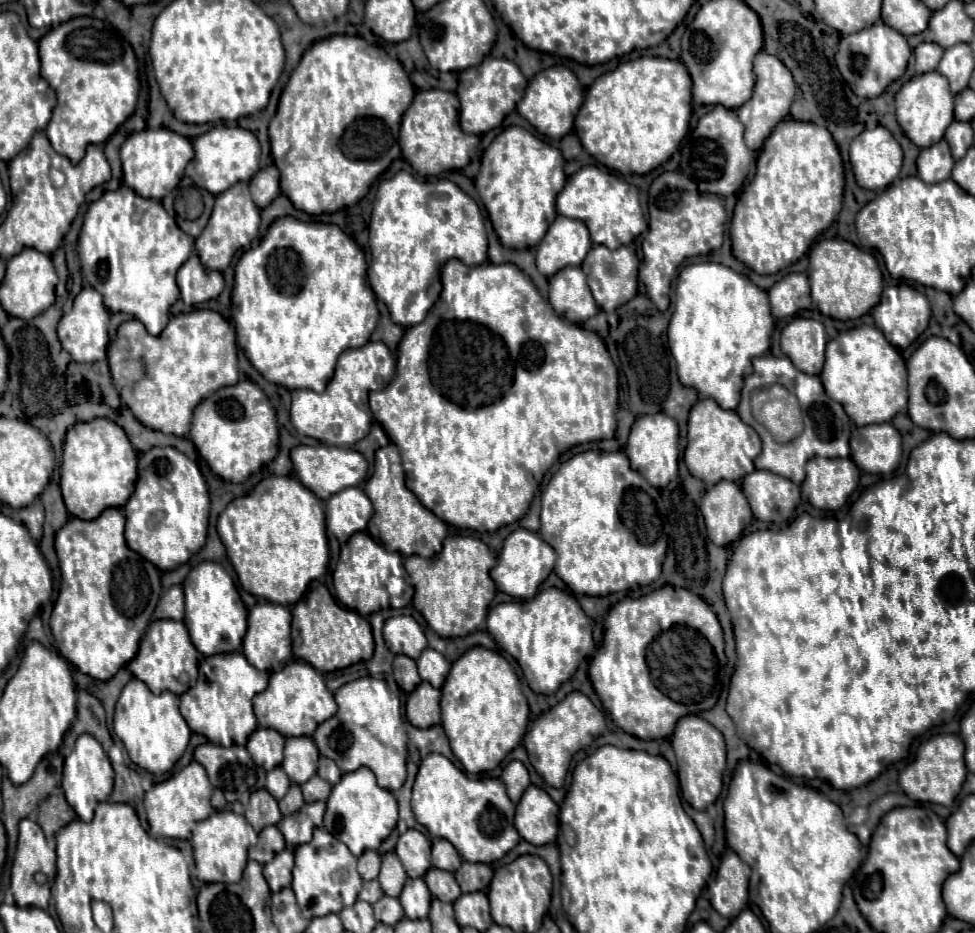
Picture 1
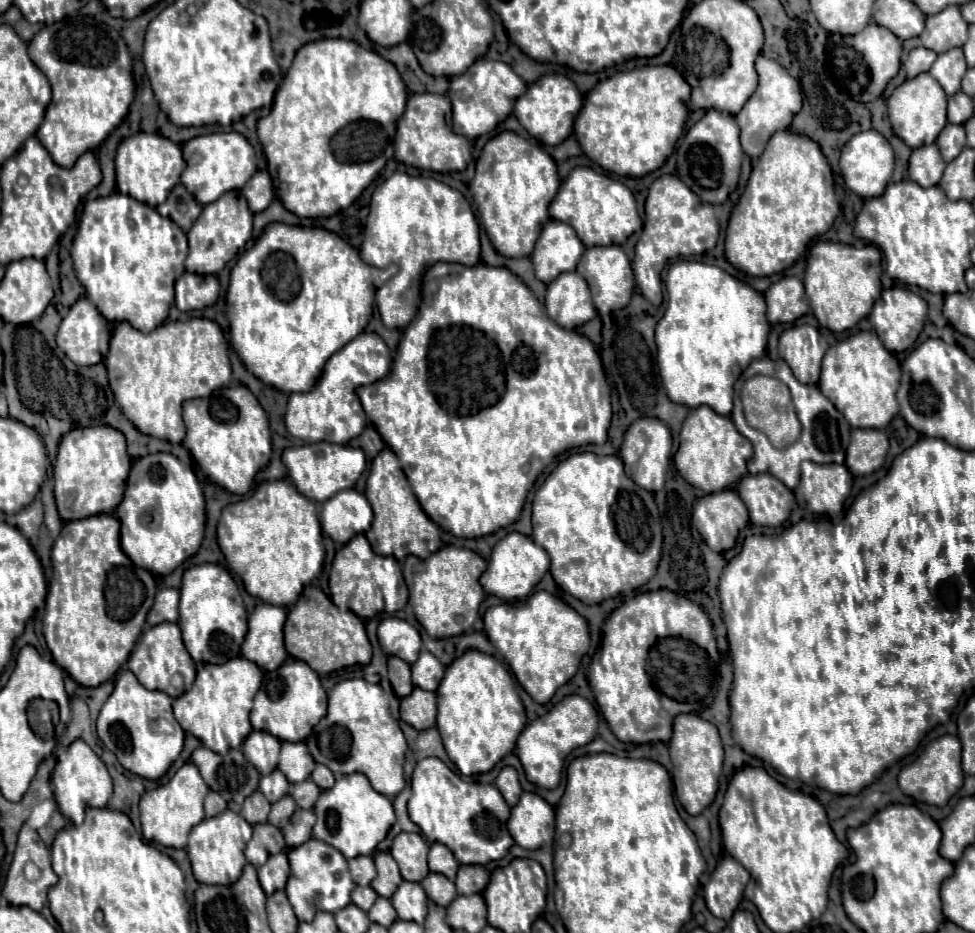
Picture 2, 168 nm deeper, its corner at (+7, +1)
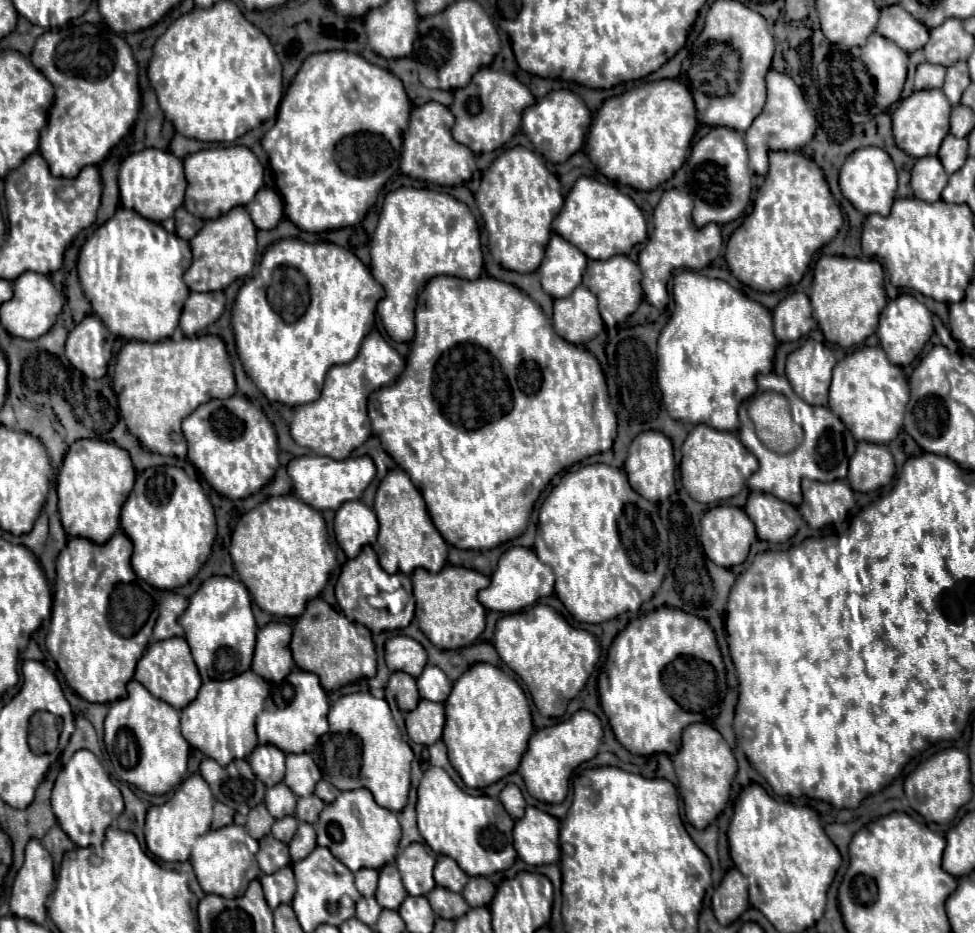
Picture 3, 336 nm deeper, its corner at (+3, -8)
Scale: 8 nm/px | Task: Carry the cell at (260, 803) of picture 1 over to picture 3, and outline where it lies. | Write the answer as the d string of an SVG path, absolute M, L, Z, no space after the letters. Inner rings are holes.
M256 805L256 807L250 809L250 813L248 813L246 831L248 831L254 839L262 839L264 835L270 833L272 823L274 823L274 817L270 817L266 805Z

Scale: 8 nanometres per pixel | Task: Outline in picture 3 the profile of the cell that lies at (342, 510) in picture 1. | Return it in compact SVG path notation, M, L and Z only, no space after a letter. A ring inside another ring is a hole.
M348 501L336 511L334 533L338 545L348 555L348 559L354 559L362 551L362 547L376 541L376 515L362 501Z

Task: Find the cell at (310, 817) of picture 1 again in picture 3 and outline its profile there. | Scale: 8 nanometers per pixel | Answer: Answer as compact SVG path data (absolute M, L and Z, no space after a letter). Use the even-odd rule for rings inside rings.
M300 823L294 839L288 843L290 847L290 857L292 861L300 861L302 857L308 857L316 849L316 831L312 825Z

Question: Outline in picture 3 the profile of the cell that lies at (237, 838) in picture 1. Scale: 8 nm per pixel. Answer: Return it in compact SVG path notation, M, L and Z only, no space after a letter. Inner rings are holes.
M228 825L198 837L198 841L192 847L190 863L194 867L194 873L202 891L214 893L220 897L240 897L246 891L246 885L252 879L258 879L260 875L260 869L254 857L258 850L258 840L252 838L242 825Z

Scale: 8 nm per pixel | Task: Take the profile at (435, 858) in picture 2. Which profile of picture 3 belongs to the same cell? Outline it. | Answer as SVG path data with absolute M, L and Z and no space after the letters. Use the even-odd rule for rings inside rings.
M438 857L436 861L436 867L434 867L434 879L436 879L436 885L442 885L450 891L456 891L460 893L468 881L468 875L458 867L458 863L450 857Z

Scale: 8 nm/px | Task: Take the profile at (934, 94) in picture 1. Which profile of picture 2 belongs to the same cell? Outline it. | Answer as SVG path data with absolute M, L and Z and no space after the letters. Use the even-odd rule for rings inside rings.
M922 72L892 92L888 98L888 118L892 122L894 134L900 136L910 148L932 144L938 138L938 132L946 126L946 94L928 72Z

